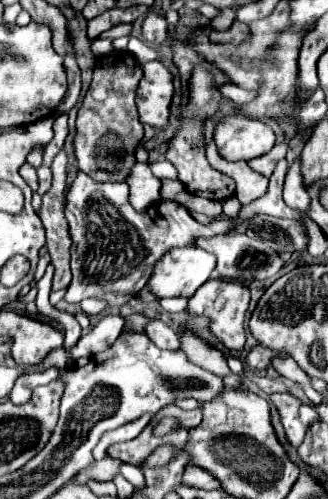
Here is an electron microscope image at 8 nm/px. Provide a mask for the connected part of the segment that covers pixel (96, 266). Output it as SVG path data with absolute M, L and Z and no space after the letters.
M282 159L270 177L270 185L264 197L242 207L238 221L214 221L210 225L198 223L186 207L176 201L160 199L148 211L136 211L128 201L128 185L120 183L100 183L92 181L86 173L78 173L72 183L72 207L66 207L64 217L68 219L68 231L72 235L72 281L66 289L64 301L80 303L86 297L98 297L108 301L108 305L128 303L148 281L154 263L170 249L190 245L196 237L210 237L228 233L236 223L252 219L254 215L274 215L298 219L282 201L282 183L286 177L286 159Z

